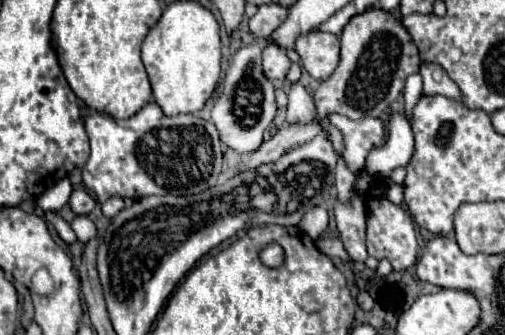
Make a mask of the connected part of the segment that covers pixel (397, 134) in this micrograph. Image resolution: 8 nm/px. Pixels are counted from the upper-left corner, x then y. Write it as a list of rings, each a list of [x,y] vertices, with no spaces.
[[[394,114],[388,122],[388,140],[384,146],[375,148],[367,157],[367,166],[380,168],[382,172],[374,172],[376,176],[390,176],[390,172],[398,166],[408,166],[414,152],[414,136],[410,122],[404,114]]]

